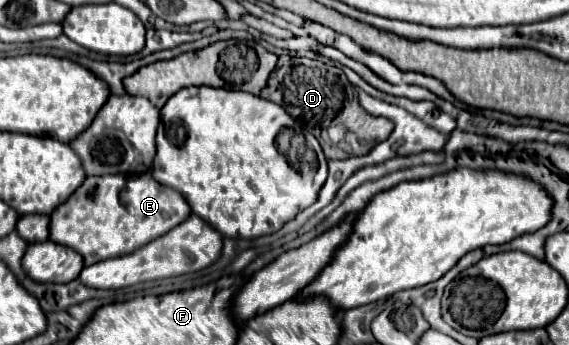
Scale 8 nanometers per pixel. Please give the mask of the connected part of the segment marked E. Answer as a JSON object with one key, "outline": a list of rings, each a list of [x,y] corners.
{"outline":[[[149,173],[87,177],[79,191],[51,213],[49,239],[75,249],[85,265],[137,251],[165,235],[189,217],[191,209],[183,195],[157,183]]]}

